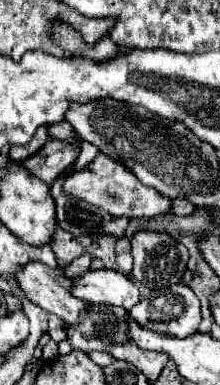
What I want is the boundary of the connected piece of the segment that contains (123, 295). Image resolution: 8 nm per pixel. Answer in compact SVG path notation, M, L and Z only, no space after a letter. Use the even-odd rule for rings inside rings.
M88 270L72 282L72 294L92 304L108 304L130 310L140 302L136 284L126 274L116 270Z

